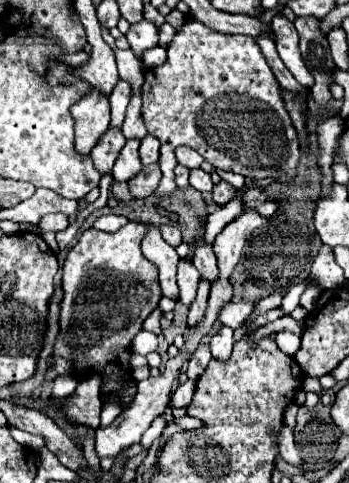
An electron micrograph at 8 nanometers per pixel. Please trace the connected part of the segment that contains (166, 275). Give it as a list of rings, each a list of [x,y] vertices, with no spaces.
[[[144,224],[144,226],[146,226],[146,236],[142,240],[142,252],[160,270],[162,294],[168,298],[178,298],[176,266],[178,266],[180,256],[176,254],[176,250],[170,244],[164,242],[158,226],[154,226],[154,224]]]

